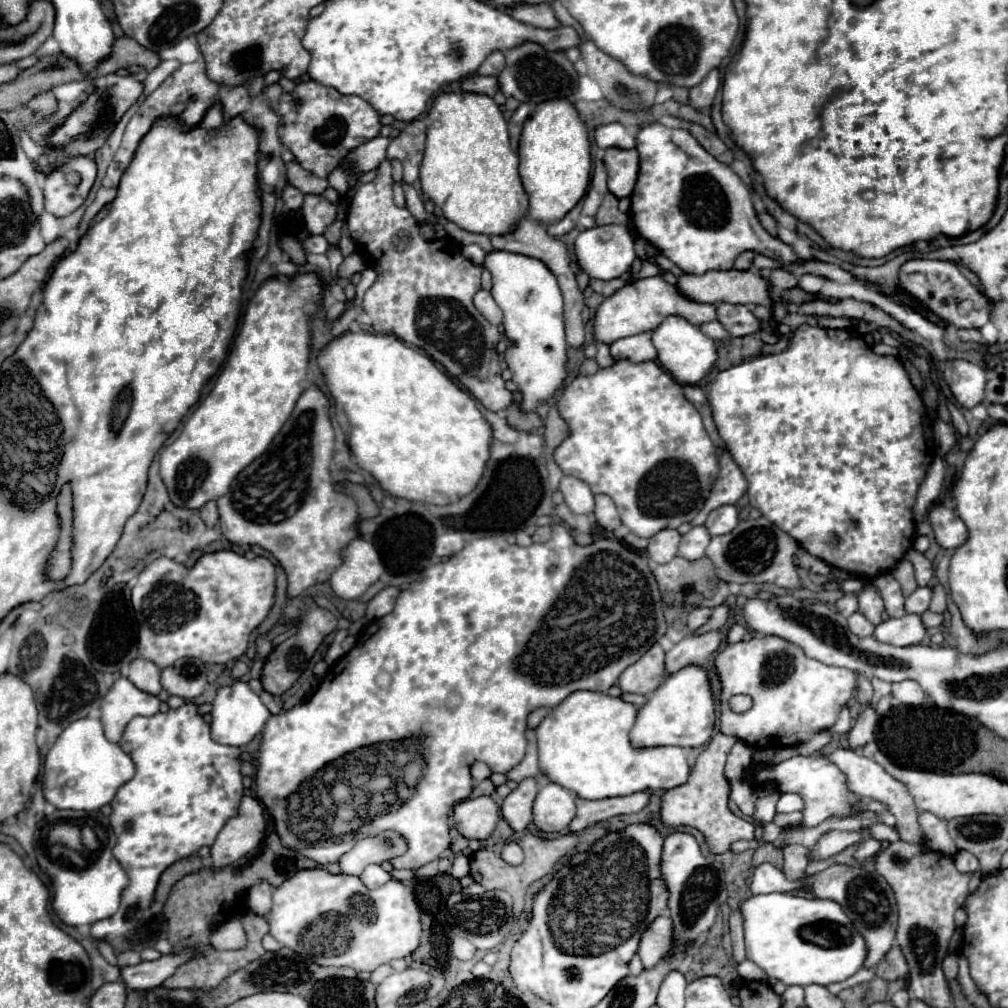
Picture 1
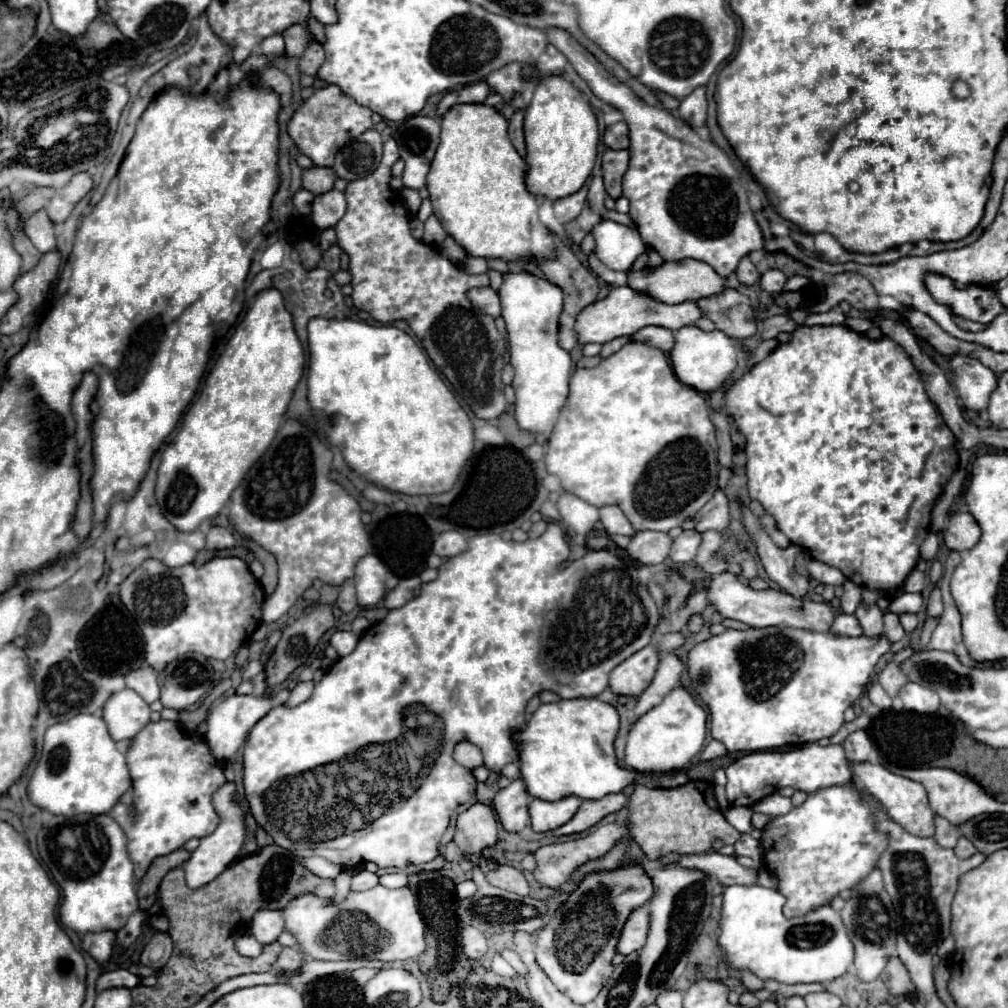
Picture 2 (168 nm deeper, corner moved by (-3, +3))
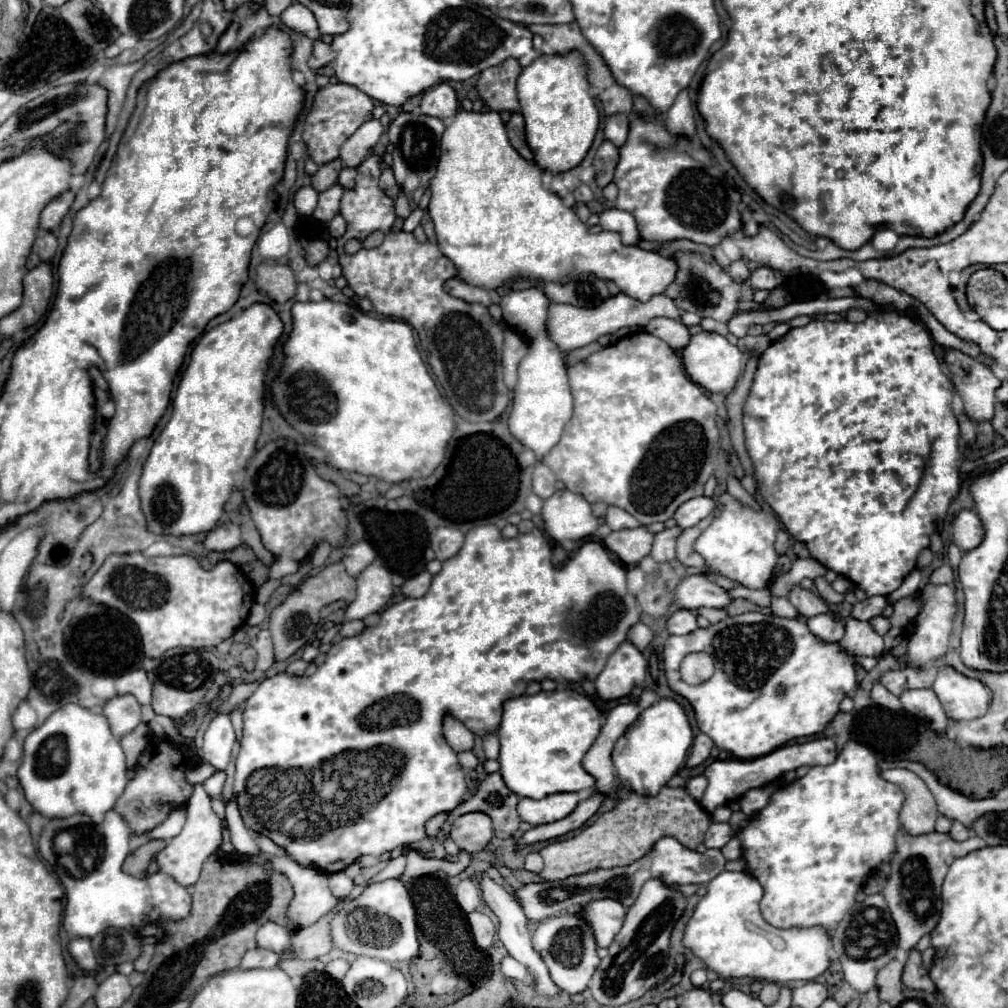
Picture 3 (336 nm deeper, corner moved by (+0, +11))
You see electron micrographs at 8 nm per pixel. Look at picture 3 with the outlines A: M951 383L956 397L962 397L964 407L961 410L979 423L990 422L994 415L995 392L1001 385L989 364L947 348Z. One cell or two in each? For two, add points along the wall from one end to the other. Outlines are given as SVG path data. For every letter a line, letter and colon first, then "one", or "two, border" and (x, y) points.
A: one

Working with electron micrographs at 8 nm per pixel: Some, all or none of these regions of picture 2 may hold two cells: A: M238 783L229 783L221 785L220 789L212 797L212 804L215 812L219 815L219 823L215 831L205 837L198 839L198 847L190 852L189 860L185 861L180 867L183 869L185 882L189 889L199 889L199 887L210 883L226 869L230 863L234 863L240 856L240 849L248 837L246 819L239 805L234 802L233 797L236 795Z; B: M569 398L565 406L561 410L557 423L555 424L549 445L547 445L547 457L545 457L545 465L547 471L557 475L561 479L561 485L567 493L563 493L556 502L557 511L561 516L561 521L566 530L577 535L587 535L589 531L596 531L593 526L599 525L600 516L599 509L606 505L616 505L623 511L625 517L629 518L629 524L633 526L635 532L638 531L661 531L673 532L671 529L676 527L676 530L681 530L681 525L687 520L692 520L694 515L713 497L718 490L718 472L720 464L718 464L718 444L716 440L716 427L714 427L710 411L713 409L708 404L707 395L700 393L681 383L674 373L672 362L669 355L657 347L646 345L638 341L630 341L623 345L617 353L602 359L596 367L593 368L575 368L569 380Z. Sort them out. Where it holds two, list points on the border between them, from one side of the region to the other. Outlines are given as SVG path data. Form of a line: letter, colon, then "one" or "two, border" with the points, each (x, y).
A: one
B: two, border (567, 493), (571, 492), (596, 507)

